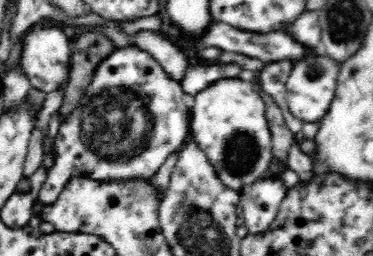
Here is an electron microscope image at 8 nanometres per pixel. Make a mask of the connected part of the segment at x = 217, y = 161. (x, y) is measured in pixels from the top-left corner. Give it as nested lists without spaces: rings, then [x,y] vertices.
[[[248,77],[218,81],[214,87],[194,96],[194,108],[190,111],[191,135],[208,151],[220,179],[236,191],[261,179],[272,159],[272,133],[264,103]]]

